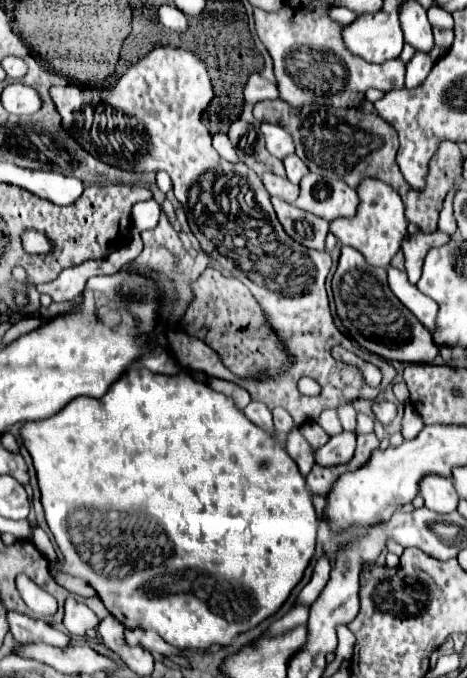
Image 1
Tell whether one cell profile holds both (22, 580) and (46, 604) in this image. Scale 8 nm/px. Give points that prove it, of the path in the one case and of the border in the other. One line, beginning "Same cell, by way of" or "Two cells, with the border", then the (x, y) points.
Same cell, by way of (35, 591)

